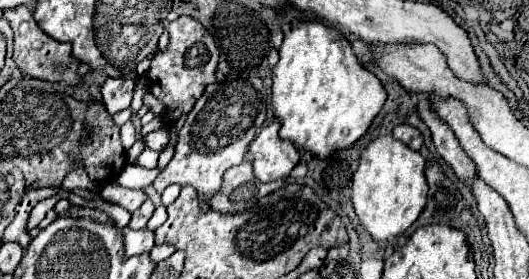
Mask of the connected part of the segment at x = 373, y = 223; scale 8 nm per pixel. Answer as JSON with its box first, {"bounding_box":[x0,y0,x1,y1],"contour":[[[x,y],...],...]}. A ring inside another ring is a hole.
{"bounding_box":[351,135,427,241],"contour":[[[391,135],[377,137],[363,151],[359,167],[353,175],[351,201],[361,225],[375,241],[395,237],[415,223],[427,201],[427,181],[423,171],[423,157],[417,151],[393,139]]]}

